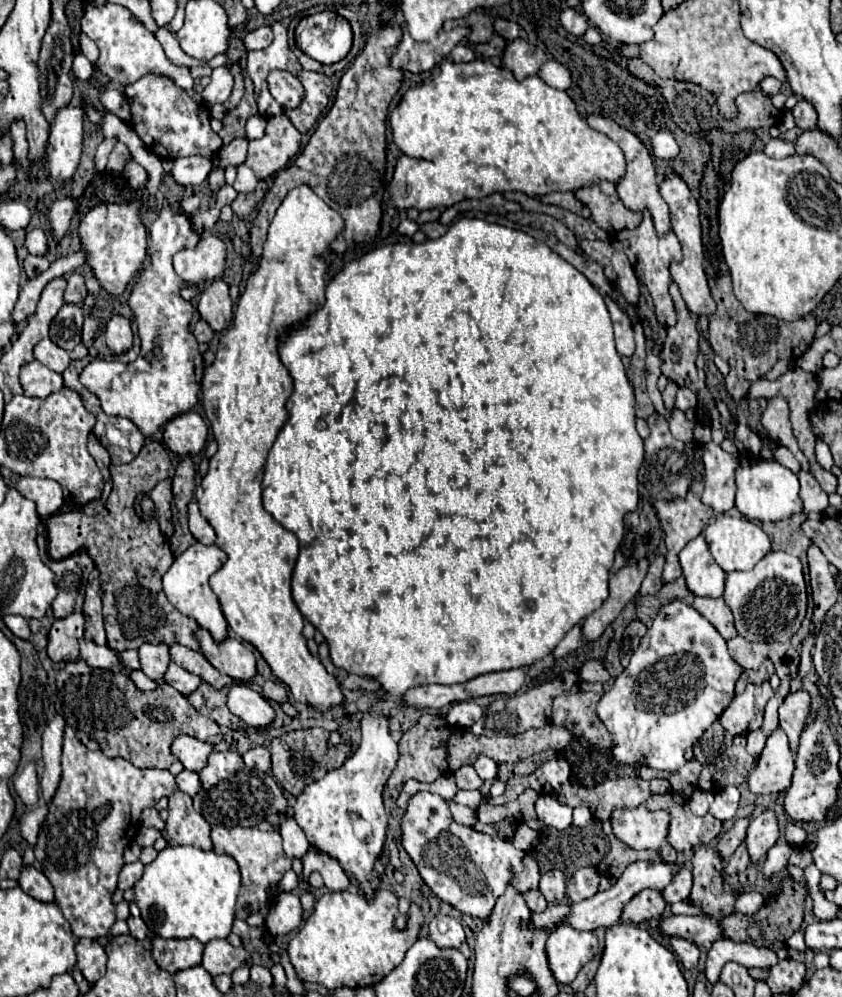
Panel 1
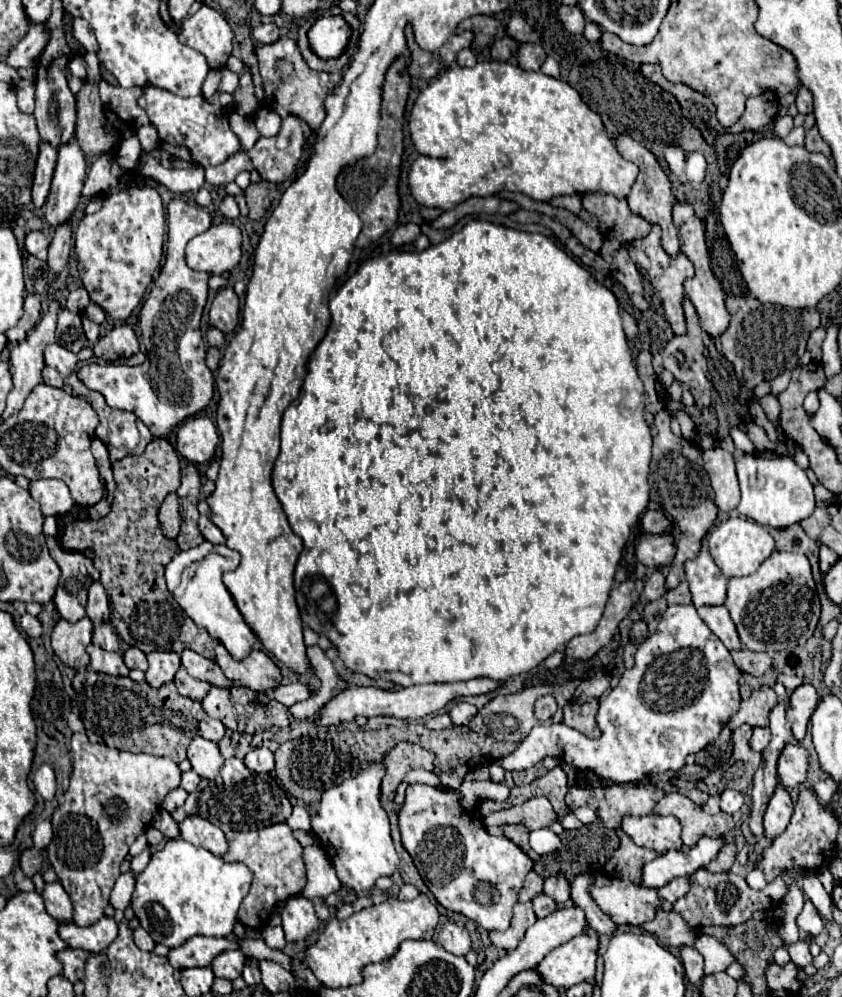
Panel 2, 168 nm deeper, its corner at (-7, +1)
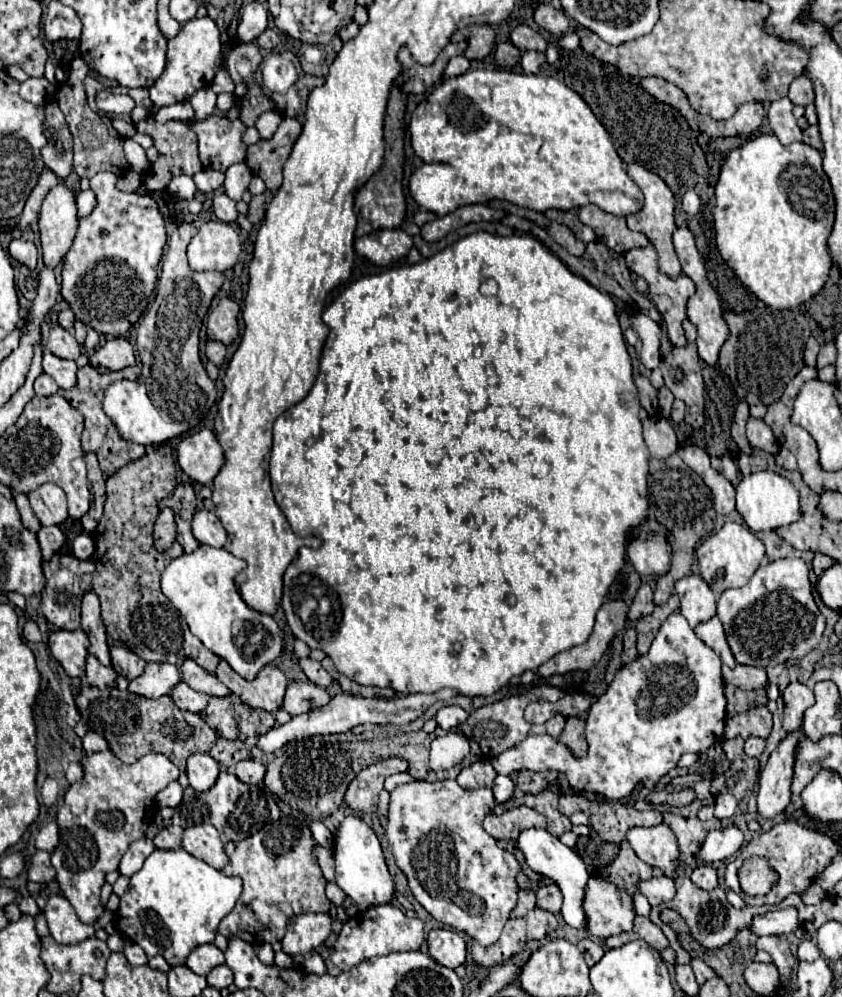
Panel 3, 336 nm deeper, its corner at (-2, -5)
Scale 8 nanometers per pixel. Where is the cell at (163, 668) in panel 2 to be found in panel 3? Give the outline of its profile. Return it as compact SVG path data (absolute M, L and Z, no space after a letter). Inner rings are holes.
M147 662L145 672L129 684L129 690L145 698L161 698L169 694L181 680L181 672L175 664Z

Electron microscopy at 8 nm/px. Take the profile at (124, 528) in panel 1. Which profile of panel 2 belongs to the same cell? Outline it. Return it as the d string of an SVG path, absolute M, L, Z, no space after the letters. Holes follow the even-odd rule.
M154 438L144 454L140 456L126 456L118 462L112 464L114 470L114 480L116 480L116 492L114 492L114 502L112 510L108 516L100 518L98 522L94 520L84 520L84 522L70 522L64 528L62 536L62 546L70 551L83 551L92 548L94 552L94 566L100 572L100 582L104 584L110 600L110 620L112 626L116 628L118 636L128 644L136 646L142 652L154 652L154 650L168 650L180 654L186 648L192 648L194 652L206 656L208 660L214 658L214 640L204 628L198 628L186 612L178 606L174 596L168 592L166 582L164 582L164 568L166 564L180 552L176 540L170 540L162 534L160 522L158 522L158 508L164 502L164 498L170 492L176 492L180 486L180 460L176 450L170 446L168 440L164 438Z

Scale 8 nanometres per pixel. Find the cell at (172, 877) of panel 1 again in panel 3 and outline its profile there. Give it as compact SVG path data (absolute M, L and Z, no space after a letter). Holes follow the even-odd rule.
M183 848L179 850L155 850L143 864L139 872L131 876L127 892L121 896L121 906L117 910L117 928L133 942L137 942L145 954L151 958L161 954L171 966L183 964L187 954L201 944L213 942L219 922L233 910L243 890L243 880L239 876L225 876L207 862L191 856Z

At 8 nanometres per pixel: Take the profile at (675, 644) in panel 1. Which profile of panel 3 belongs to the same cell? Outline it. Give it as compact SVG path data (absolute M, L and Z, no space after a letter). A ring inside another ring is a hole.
M671 614L661 624L649 652L621 668L607 692L589 708L585 718L589 752L585 758L577 758L549 734L535 734L491 758L491 764L497 774L505 776L521 770L543 772L545 768L565 772L575 790L623 800L637 784L655 786L685 752L701 754L711 748L723 736L725 708L721 658L697 638L683 614Z

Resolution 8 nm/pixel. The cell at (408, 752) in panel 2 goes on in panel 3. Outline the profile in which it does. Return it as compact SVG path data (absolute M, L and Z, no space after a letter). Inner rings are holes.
M387 758L363 768L357 774L357 778L349 784L345 794L345 804L351 806L355 812L365 812L365 814L375 812L385 778L407 770L409 762L405 758Z

